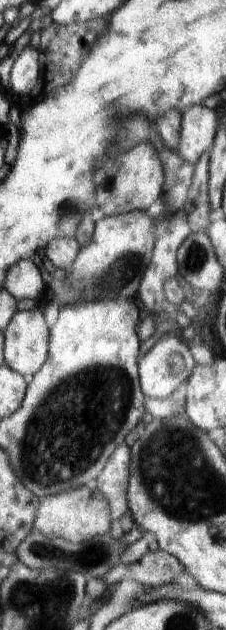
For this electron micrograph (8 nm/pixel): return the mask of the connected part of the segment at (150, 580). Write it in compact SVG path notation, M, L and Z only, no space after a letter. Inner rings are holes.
M148 550L138 562L127 567L121 564L113 566L103 580L109 589L123 578L133 578L154 588L174 582L183 570L183 564L169 552Z

